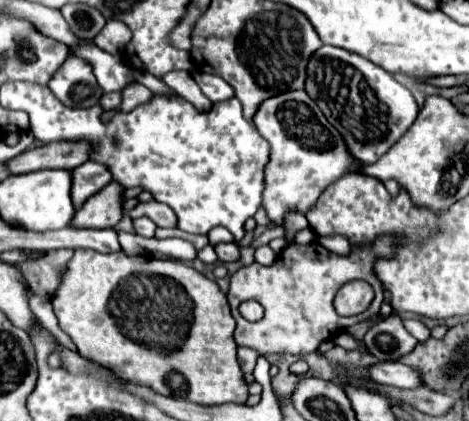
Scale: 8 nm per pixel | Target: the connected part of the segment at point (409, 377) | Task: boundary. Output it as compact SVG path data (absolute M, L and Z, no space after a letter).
M379 362L369 368L371 378L379 384L395 386L395 388L421 388L423 376L417 368L409 368L403 362Z

